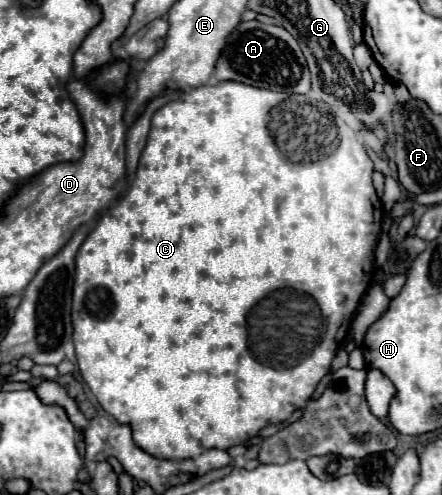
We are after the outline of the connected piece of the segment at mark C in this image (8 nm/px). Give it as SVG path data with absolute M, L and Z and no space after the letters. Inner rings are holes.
M229 80L229 82L219 82L215 86L199 86L199 88L191 88L187 92L181 92L181 96L177 100L171 100L165 106L161 106L159 110L155 110L155 114L151 118L151 130L149 130L147 146L145 146L145 150L139 158L139 168L135 172L135 180L129 184L131 188L127 188L125 194L109 208L109 212L105 212L97 220L95 228L91 230L91 234L87 236L87 240L81 244L81 248L77 252L77 260L75 260L77 268L75 268L75 284L73 284L73 310L71 310L73 342L75 342L77 366L81 370L81 376L85 378L87 386L95 394L101 408L105 412L109 412L117 422L131 426L133 440L139 448L143 448L151 456L167 458L167 460L197 458L199 454L203 454L209 448L227 450L231 446L243 444L247 438L255 436L261 428L265 428L269 424L279 424L279 422L287 420L295 410L305 406L305 400L311 398L311 394L317 388L319 380L329 372L331 360L333 360L333 356L337 352L337 346L339 346L339 340L343 340L343 336L347 336L351 318L357 312L361 296L367 290L367 288L361 288L361 284L371 284L371 278L373 278L373 270L375 270L373 250L375 250L375 244L377 244L377 238L379 238L379 232L381 232L383 204L381 204L381 200L379 200L379 196L373 188L371 174L373 174L373 162L367 156L367 150L363 148L363 144L359 142L357 132L351 130L339 116L335 116L325 102L315 100L315 98L305 96L305 94L283 94L283 92L273 92L273 90L255 88L255 86L247 86L247 84Z

